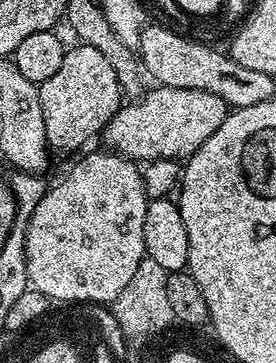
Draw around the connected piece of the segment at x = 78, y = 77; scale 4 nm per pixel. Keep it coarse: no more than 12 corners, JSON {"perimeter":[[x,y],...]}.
{"perimeter":[[66,50],[37,88],[49,146],[98,138],[123,106],[107,58]]}

